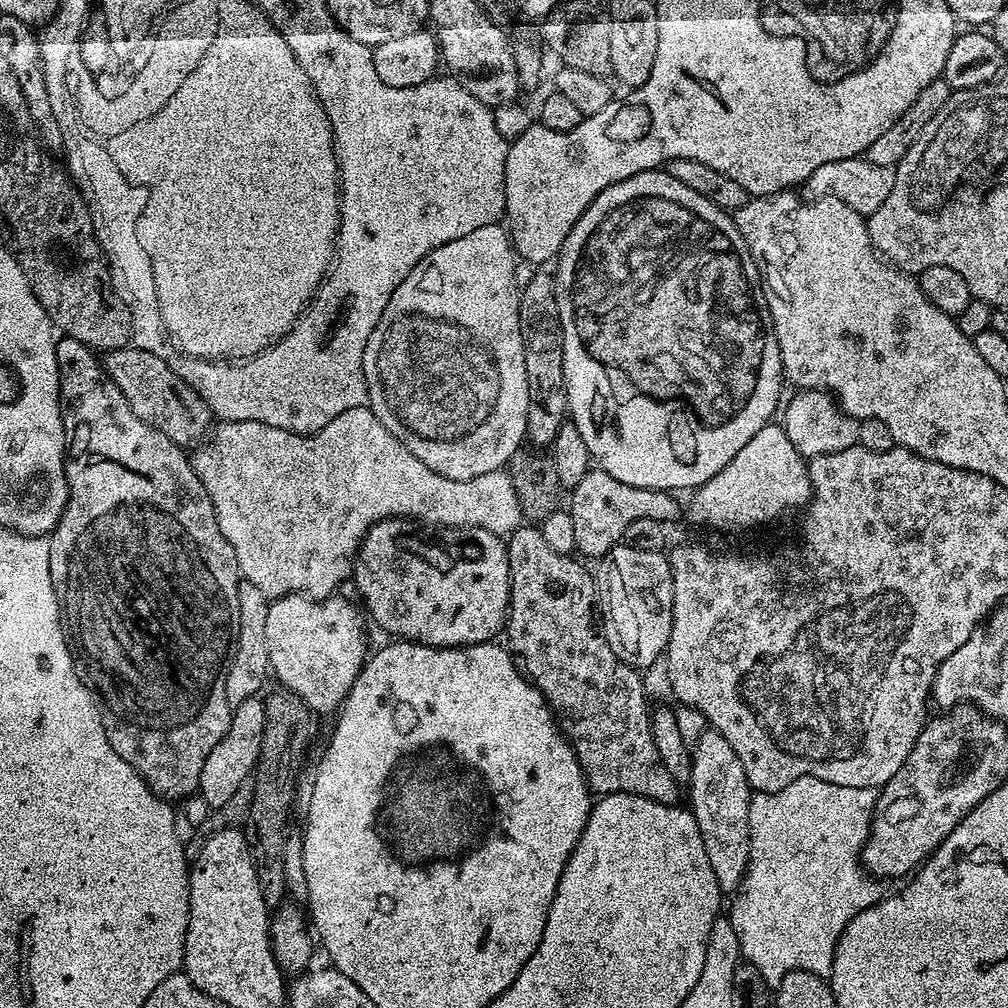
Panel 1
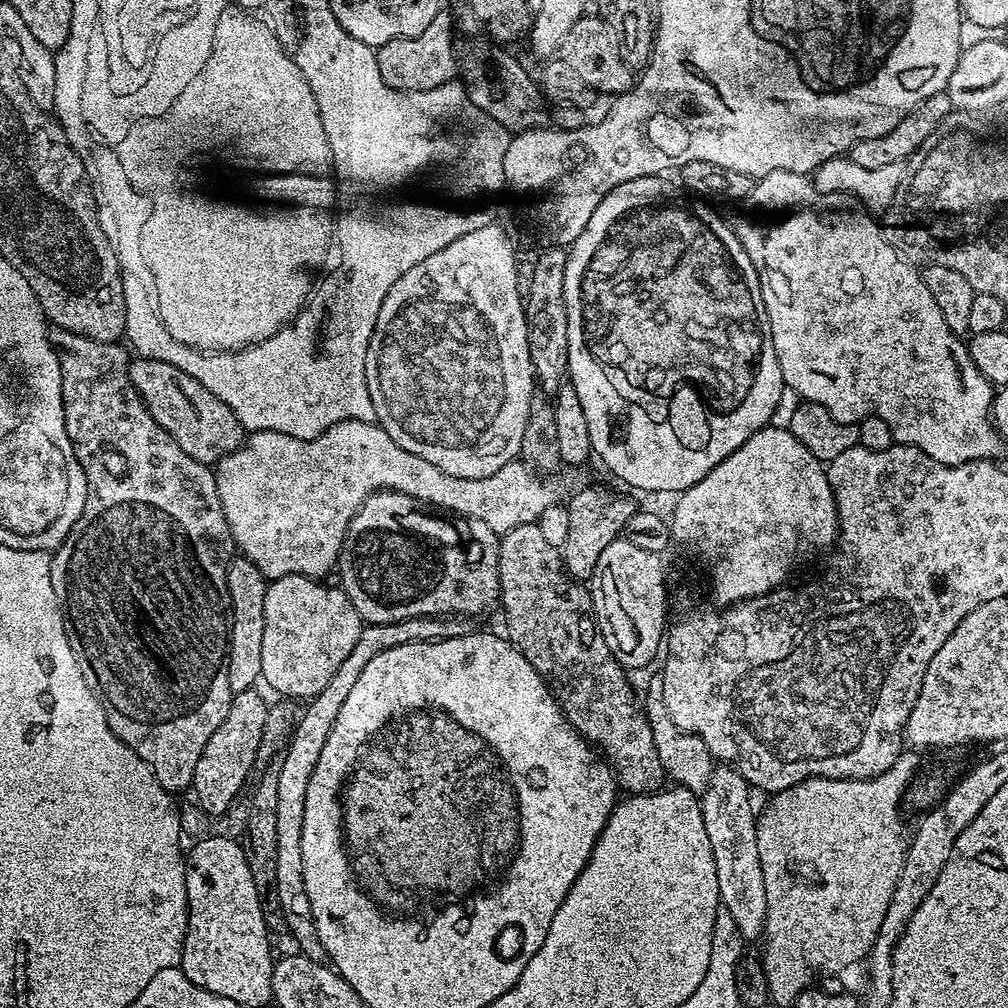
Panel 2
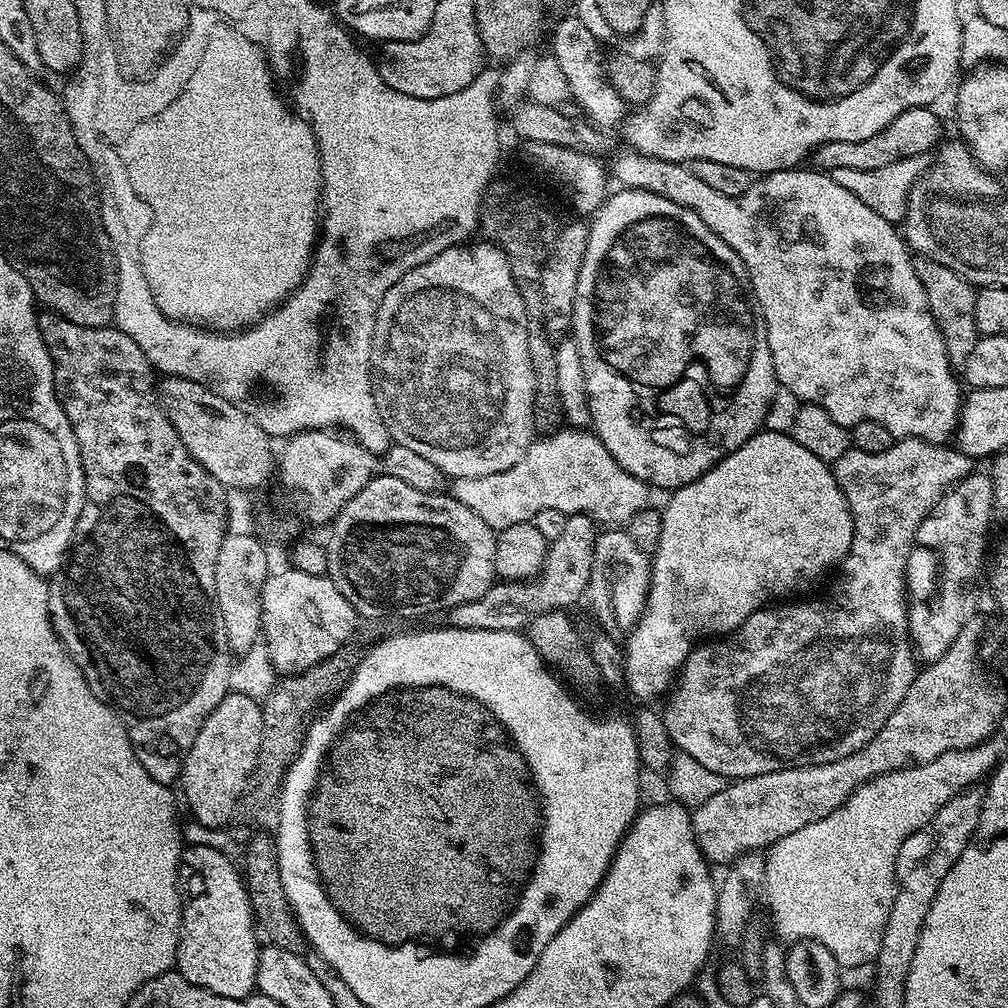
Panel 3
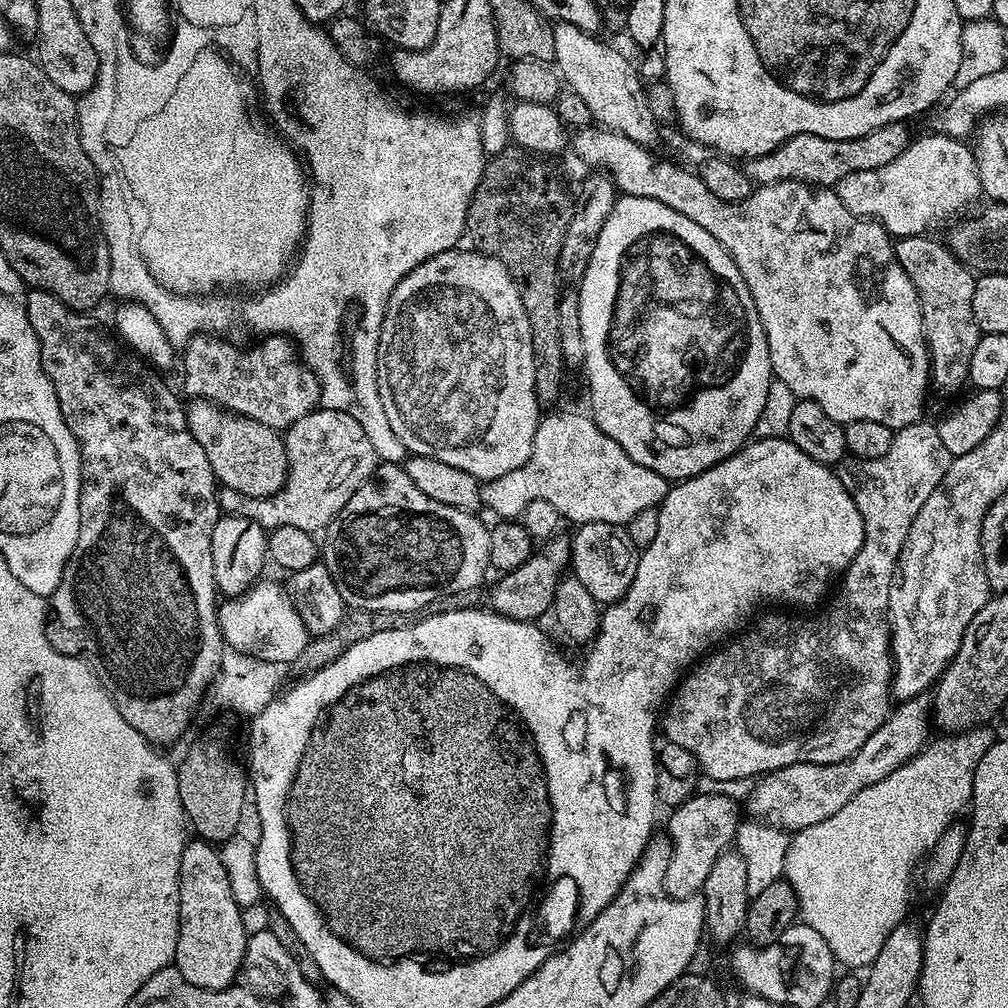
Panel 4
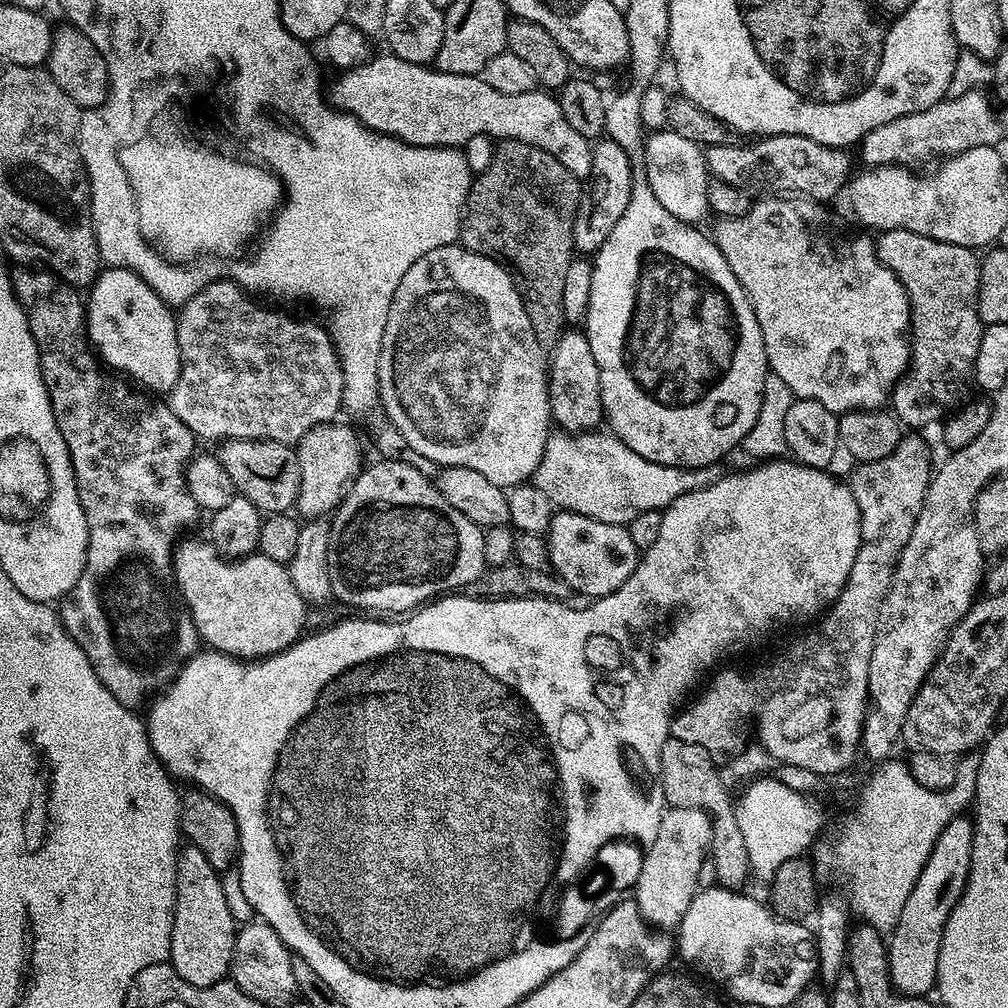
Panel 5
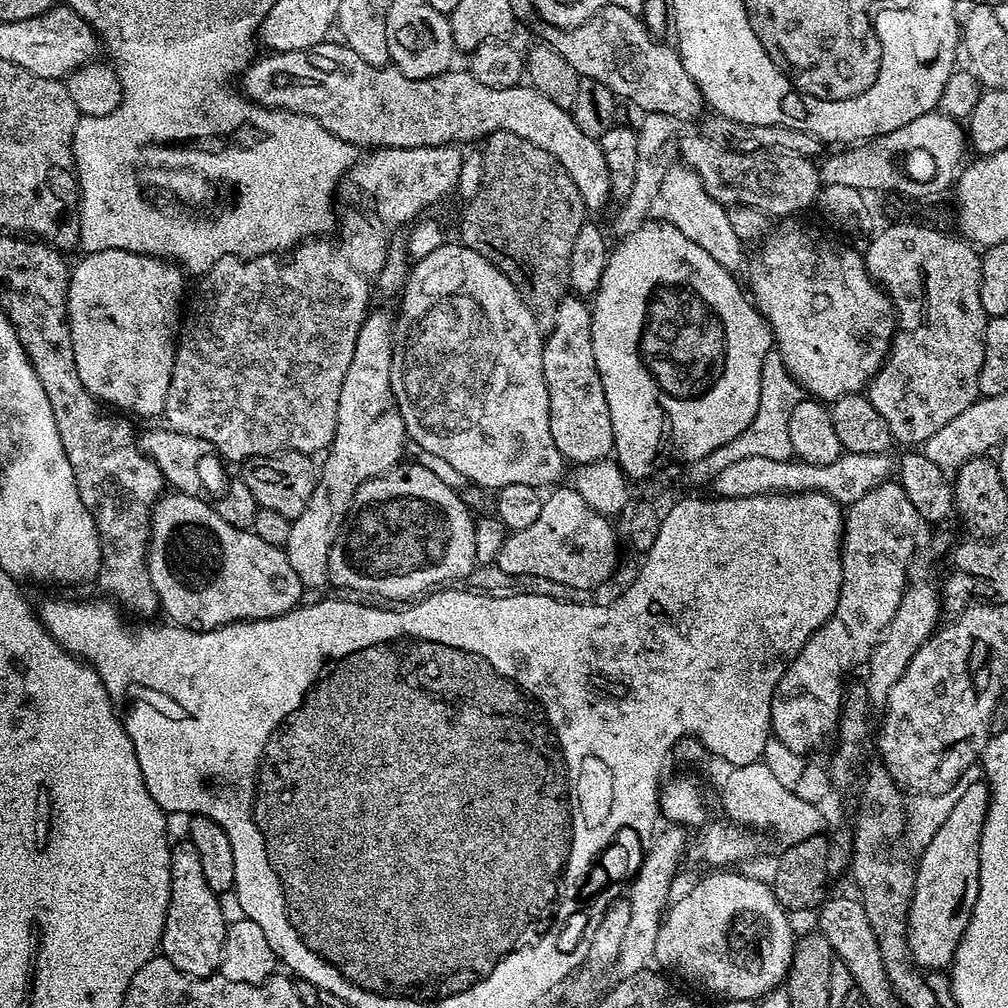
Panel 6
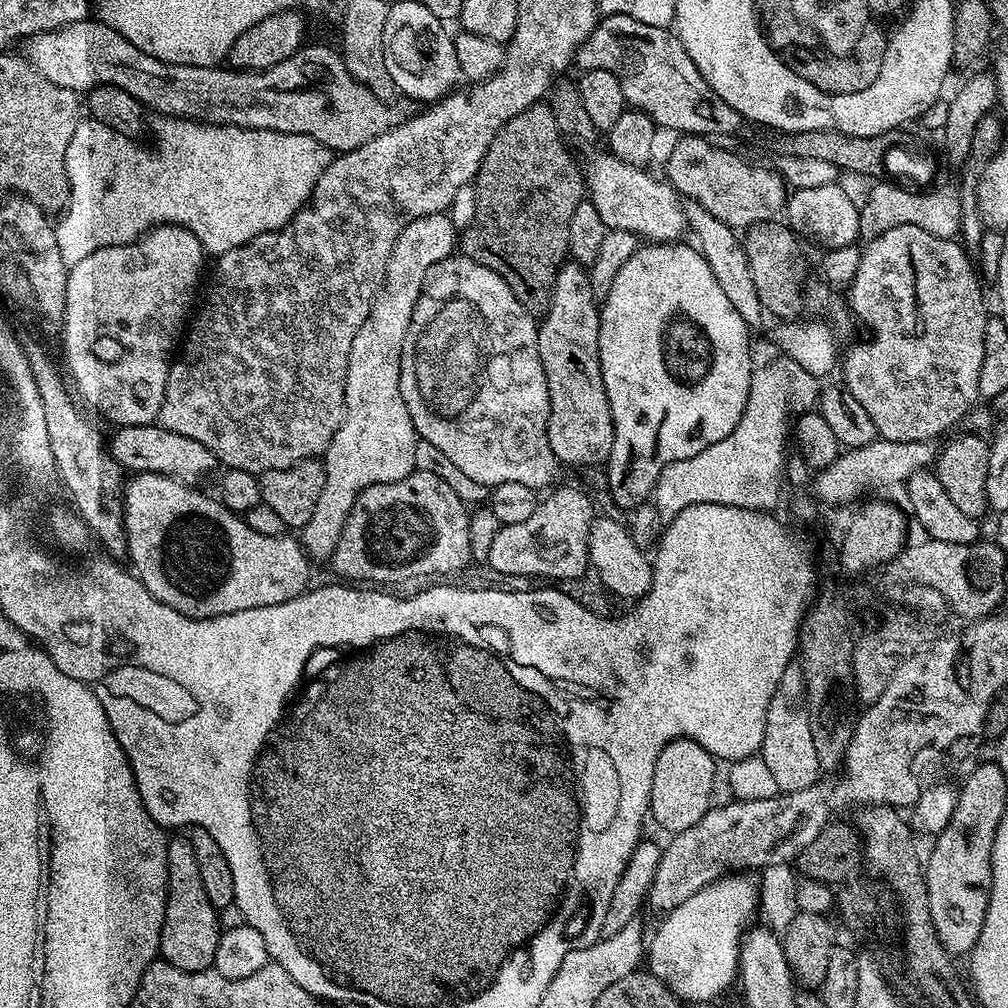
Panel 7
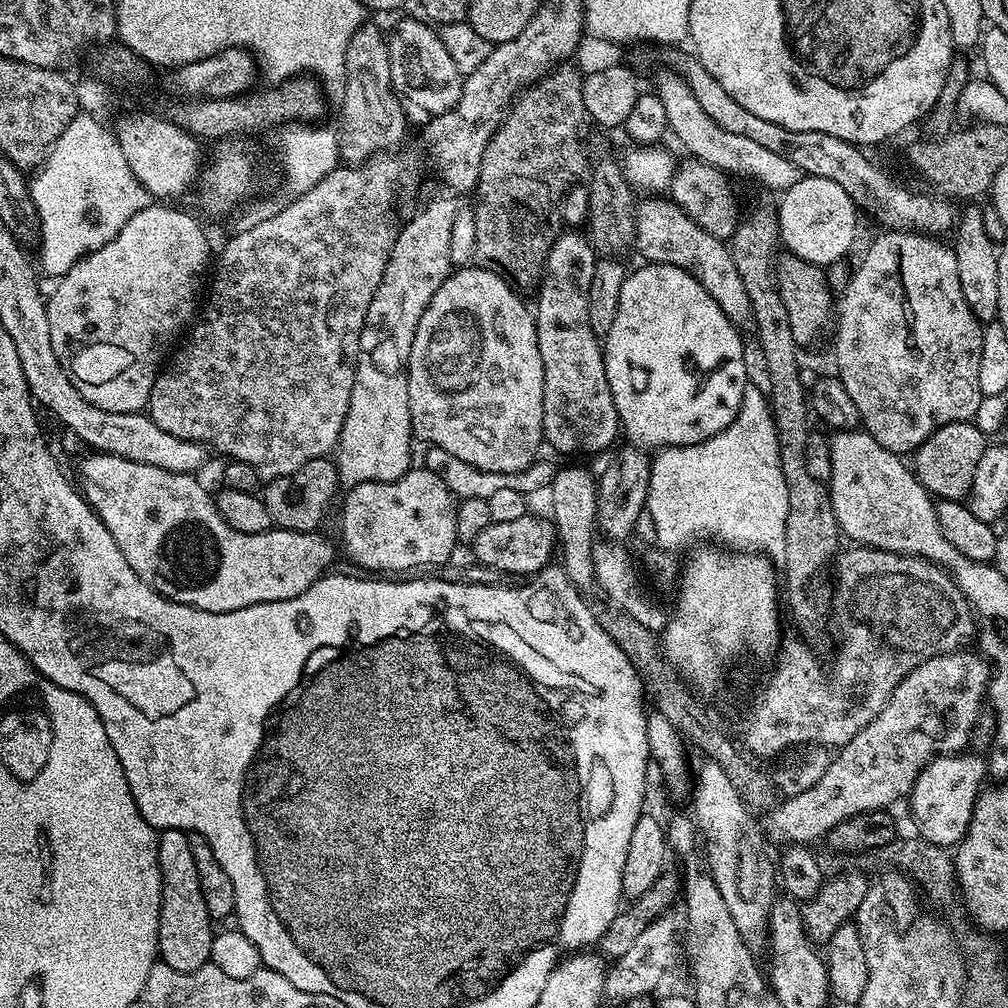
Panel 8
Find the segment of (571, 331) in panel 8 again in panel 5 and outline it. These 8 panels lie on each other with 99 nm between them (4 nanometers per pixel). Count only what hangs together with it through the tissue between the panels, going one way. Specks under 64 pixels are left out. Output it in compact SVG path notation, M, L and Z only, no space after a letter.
M561 331L558 342L547 353L546 371L548 410L555 427L565 432L591 432L599 429L604 420L604 407L600 397L598 366L594 362L594 354L590 354L590 342L583 331Z

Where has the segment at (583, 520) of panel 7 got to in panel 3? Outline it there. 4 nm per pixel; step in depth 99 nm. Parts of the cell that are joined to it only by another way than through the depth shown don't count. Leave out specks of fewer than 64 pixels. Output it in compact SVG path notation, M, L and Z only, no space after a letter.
M604 530L597 535L592 550L592 569L586 596L592 599L592 612L609 637L627 637L633 626L640 621L651 577L649 553L638 550L638 546L630 542L627 531Z

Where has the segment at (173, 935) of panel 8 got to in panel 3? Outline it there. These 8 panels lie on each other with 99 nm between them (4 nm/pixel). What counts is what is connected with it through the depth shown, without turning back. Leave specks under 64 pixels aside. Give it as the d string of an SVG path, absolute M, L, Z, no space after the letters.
M210 846L185 847L180 853L180 895L182 897L182 911L180 914L180 945L176 951L175 967L180 975L185 976L194 986L202 986L222 998L238 998L244 1000L247 996L253 995L257 991L256 975L258 974L258 958L260 957L261 941L256 941L258 937L258 925L252 915L250 898L248 897L248 887L244 885L244 877L241 869L232 865L233 857L226 853L220 853Z

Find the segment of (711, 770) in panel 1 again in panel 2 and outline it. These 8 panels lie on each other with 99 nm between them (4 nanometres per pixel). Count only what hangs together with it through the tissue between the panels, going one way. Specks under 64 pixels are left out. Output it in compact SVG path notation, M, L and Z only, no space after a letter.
M716 766L709 785L704 792L699 793L702 822L706 822L706 835L710 838L710 850L714 850L714 866L718 874L718 894L723 911L734 918L738 930L746 942L759 941L764 935L766 926L766 882L762 878L762 866L758 854L758 834L756 822L757 809L752 809L753 789L746 778L736 768L731 766Z

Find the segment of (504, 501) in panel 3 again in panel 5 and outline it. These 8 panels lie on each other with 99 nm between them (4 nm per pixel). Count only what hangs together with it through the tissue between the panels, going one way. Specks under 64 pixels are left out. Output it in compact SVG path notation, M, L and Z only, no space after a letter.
M556 430L548 437L544 453L538 462L534 483L557 509L577 512L598 522L627 526L646 510L660 512L682 494L690 494L719 480L720 464L705 468L662 466L634 454L618 437L604 430L565 432Z

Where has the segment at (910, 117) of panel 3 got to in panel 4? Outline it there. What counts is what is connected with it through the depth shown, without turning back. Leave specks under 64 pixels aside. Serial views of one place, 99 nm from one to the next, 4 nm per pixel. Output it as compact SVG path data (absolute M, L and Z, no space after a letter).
M907 123L887 124L858 138L822 138L814 134L798 134L770 154L749 159L746 171L757 185L797 180L813 186L835 186L846 174L858 174L858 170L878 170L886 162L894 162L910 143Z

